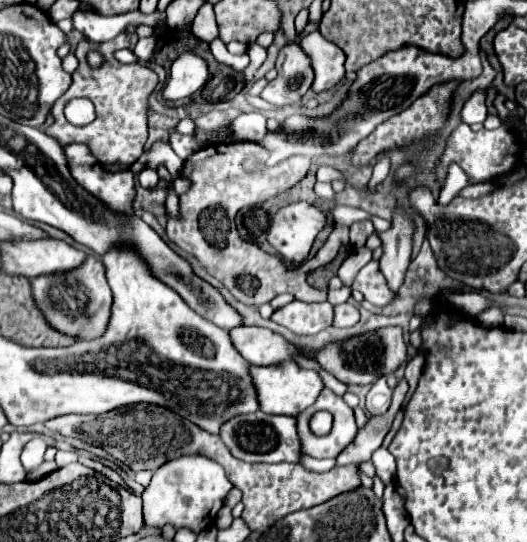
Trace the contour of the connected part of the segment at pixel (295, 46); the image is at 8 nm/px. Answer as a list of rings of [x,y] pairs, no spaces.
[[[302,34],[280,48],[276,60],[278,78],[272,80],[262,92],[262,98],[276,106],[302,100],[314,82],[314,68],[310,66],[310,56],[302,52],[300,38]]]

